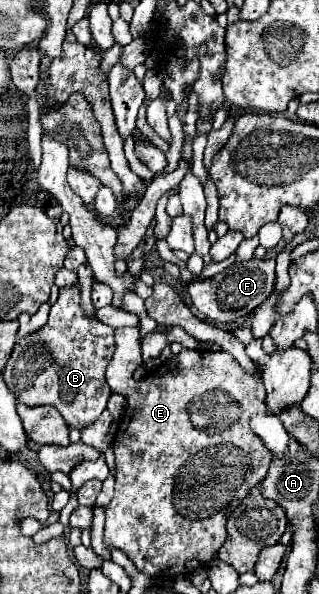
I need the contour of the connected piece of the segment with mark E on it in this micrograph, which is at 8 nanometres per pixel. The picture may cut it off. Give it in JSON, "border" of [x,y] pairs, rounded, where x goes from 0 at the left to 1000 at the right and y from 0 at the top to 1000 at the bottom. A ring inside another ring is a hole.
{"border":[[[389,551],[361,554],[361,591],[332,621],[332,643],[354,662],[382,663],[398,672],[392,699],[373,712],[373,726],[354,742],[354,759],[361,759],[361,779],[367,779],[367,796],[361,796],[361,837],[329,857],[335,880],[329,880],[329,918],[354,918],[398,931],[398,938],[417,944],[417,951],[473,971],[561,971],[561,968],[592,968],[611,958],[630,958],[649,944],[661,944],[680,931],[680,924],[705,914],[712,907],[712,891],[705,880],[737,854],[743,843],[755,843],[806,813],[818,813],[843,793],[856,763],[831,746],[793,729],[781,709],[799,695],[837,695],[837,678],[831,677],[831,653],[818,641],[806,641],[787,628],[774,628],[724,594],[712,591],[630,591],[630,588],[586,588],[574,584],[567,594],[542,598],[530,608],[517,608],[498,621],[486,621],[461,638],[423,638],[417,626],[442,614],[442,581],[436,577],[436,551]]]}

